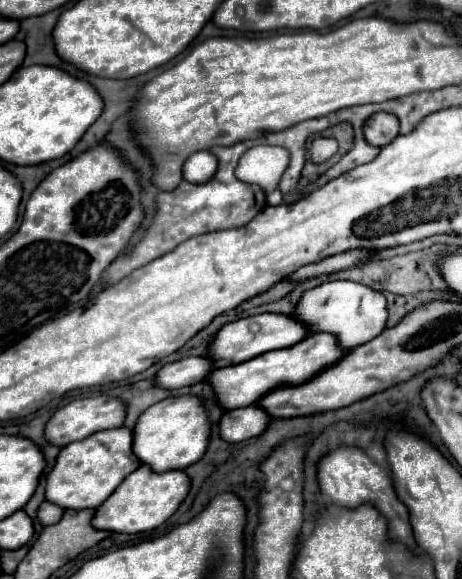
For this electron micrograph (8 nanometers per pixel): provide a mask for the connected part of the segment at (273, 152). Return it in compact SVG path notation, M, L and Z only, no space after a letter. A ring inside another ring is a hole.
M258 145L242 155L236 167L236 177L240 181L262 187L266 193L272 193L278 187L280 177L286 171L288 163L290 163L288 149Z

